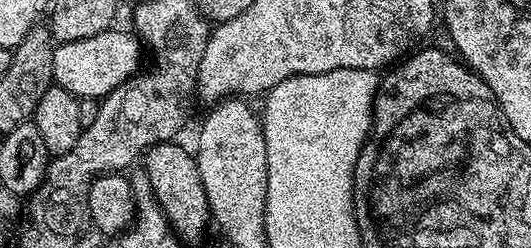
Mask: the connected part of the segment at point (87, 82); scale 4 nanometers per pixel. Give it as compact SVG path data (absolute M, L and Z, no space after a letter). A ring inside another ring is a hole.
M109 30L92 38L59 43L54 49L52 58L54 84L79 98L101 98L112 90L121 88L143 67L144 48L137 35L129 31L128 33L116 31Z

